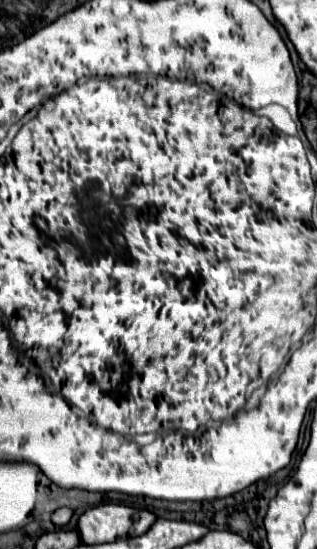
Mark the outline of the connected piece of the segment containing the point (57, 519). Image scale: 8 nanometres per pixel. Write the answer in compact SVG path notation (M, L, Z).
M58 508L58 510L54 510L54 512L52 512L52 518L50 518L50 520L52 520L52 524L54 524L54 526L62 528L62 526L66 526L66 524L70 522L72 514L74 514L74 512L72 512L70 508Z

